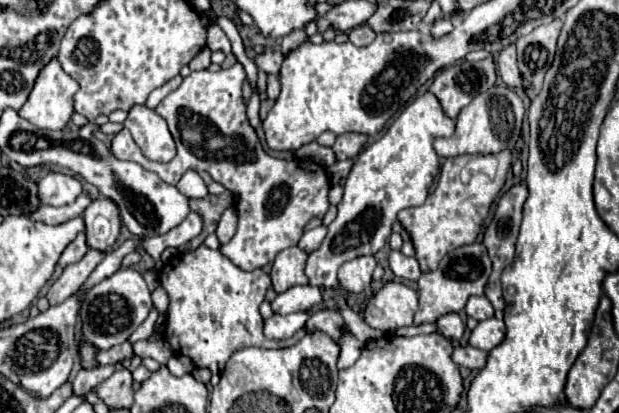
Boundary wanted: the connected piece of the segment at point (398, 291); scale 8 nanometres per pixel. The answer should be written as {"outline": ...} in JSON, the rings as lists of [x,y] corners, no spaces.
{"outline":[[[389,282],[377,290],[375,298],[365,310],[365,322],[379,330],[397,330],[413,324],[417,312],[417,292],[405,284]]]}

